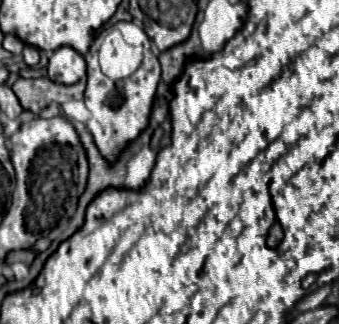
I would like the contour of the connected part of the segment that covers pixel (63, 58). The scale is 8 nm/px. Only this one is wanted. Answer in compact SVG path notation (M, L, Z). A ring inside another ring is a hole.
M62 47L62 49L54 51L54 55L50 57L48 77L54 83L74 85L86 77L86 61L78 51L74 51L70 47Z

